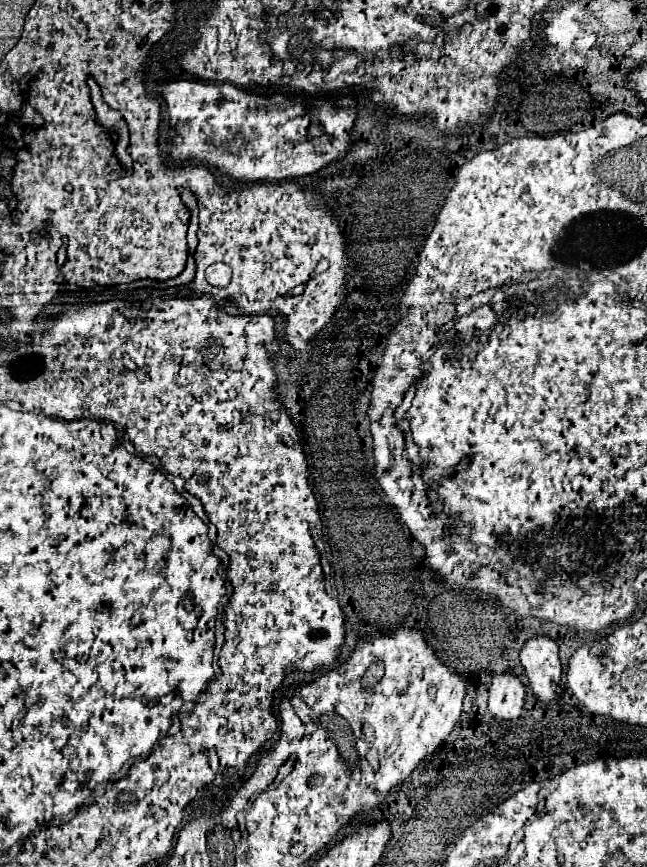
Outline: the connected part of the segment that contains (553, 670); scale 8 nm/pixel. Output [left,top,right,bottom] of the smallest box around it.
[520,636,562,702]

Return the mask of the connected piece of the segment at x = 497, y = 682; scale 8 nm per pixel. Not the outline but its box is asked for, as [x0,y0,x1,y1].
[488,674,524,720]

